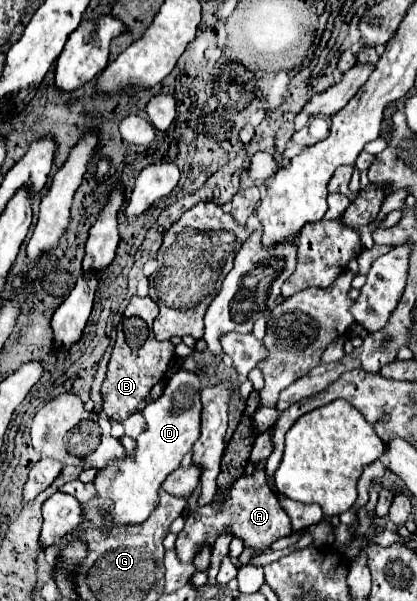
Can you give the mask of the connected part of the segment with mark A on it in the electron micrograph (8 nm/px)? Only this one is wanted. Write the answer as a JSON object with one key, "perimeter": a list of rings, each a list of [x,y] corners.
{"perimeter":[[[254,469],[250,475],[242,475],[240,479],[236,479],[230,485],[228,491],[218,489],[216,503],[208,503],[204,507],[200,507],[196,513],[188,515],[184,529],[178,533],[178,539],[176,539],[176,553],[178,553],[180,561],[190,563],[204,545],[212,547],[214,541],[222,533],[240,537],[244,547],[252,549],[254,555],[264,553],[266,549],[270,549],[270,545],[276,539],[288,537],[292,533],[286,511],[280,507],[278,497],[266,483],[264,469]]]}

